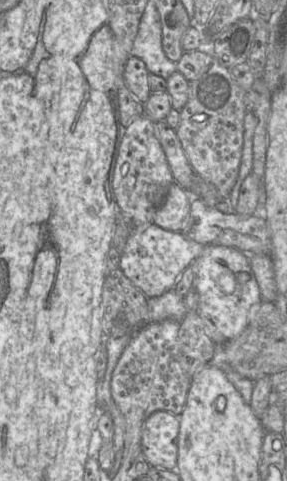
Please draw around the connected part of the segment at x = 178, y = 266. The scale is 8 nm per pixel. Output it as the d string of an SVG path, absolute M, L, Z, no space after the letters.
M154 223L134 226L120 254L119 268L147 298L157 297L173 289L182 272L201 254L204 246L181 232L168 231Z

